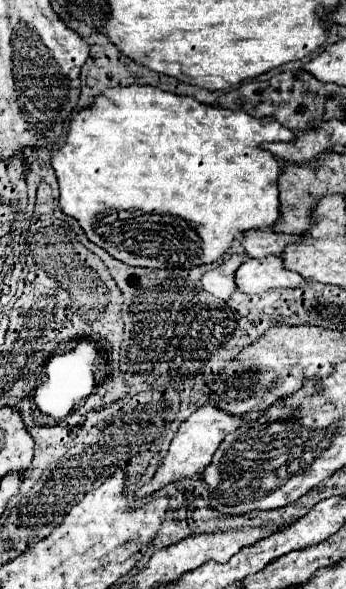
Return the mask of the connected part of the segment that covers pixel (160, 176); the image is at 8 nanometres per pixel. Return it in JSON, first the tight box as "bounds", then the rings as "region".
{"bounds":[51,85,295,267],"region":[[[129,85],[129,87],[115,87],[105,91],[101,97],[93,99],[89,107],[79,111],[69,125],[67,141],[65,145],[51,155],[51,165],[55,169],[57,181],[59,181],[59,205],[61,211],[69,217],[73,217],[79,227],[85,231],[87,239],[95,243],[97,247],[105,249],[115,259],[127,263],[127,265],[141,265],[141,267],[197,267],[205,263],[217,261],[233,243],[237,235],[249,229],[269,229],[279,219],[279,191],[277,191],[277,177],[281,173],[281,163],[269,153],[259,147],[263,141],[293,141],[295,133],[281,127],[281,123],[273,119],[255,119],[247,115],[245,111],[231,111],[221,107],[203,105],[191,97],[179,97],[173,93],[165,93],[161,89],[149,87],[149,85]]]}

